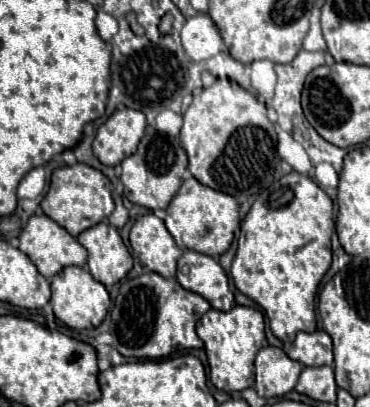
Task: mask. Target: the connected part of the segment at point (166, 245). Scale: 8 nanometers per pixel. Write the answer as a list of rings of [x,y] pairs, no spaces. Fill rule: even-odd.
[[[153,213],[139,217],[131,227],[129,243],[133,254],[139,255],[139,261],[149,271],[167,279],[175,277],[177,259],[183,255],[183,249],[179,249],[173,237],[169,237],[169,231],[159,217]]]

